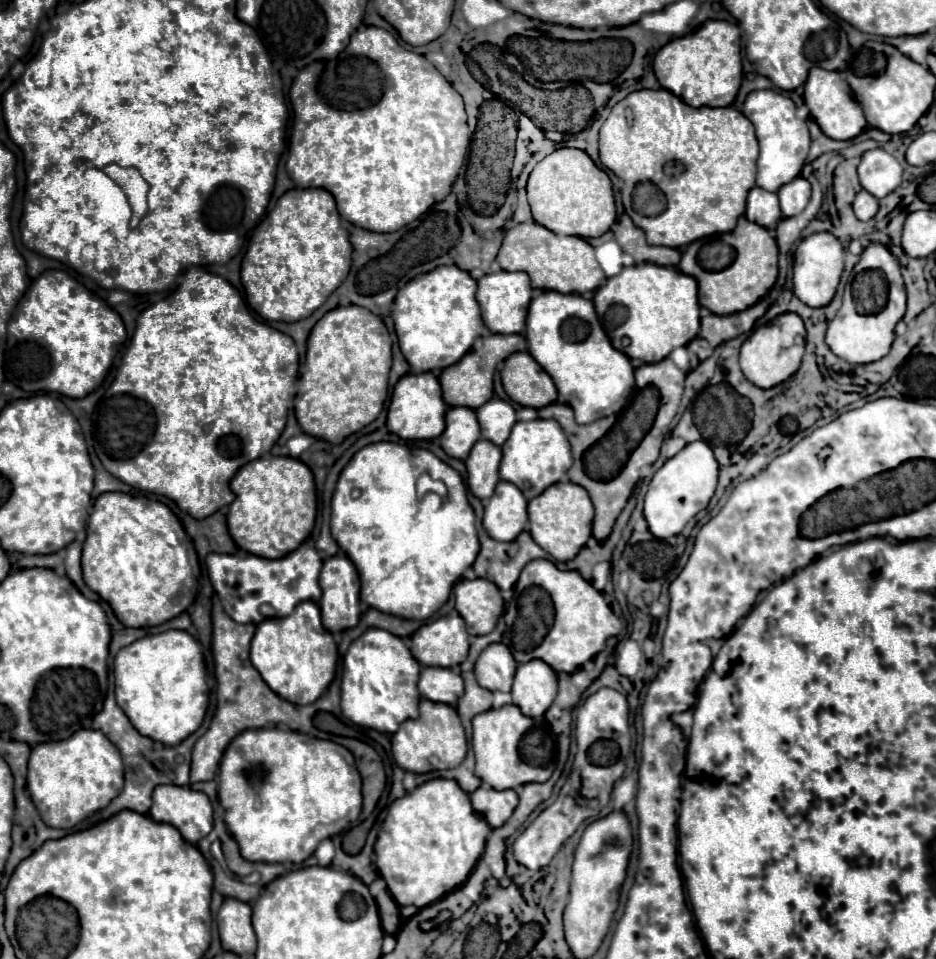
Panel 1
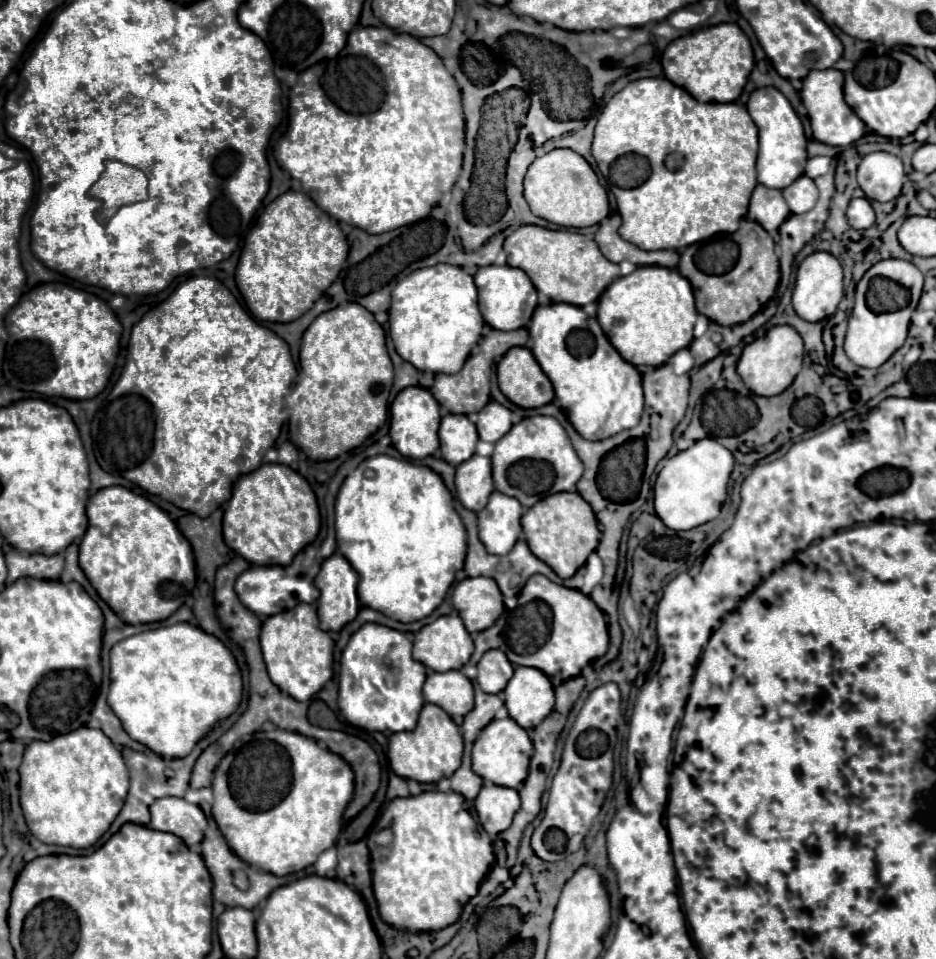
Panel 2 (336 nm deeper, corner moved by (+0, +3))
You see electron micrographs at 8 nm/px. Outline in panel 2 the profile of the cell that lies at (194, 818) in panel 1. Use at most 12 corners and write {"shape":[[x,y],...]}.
{"shape":[[180,797],[150,805],[152,829],[196,847],[208,827],[204,811]]}

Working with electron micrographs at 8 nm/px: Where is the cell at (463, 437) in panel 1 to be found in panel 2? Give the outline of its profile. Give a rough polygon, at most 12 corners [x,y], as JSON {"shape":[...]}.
{"shape":[[466,415],[440,423],[440,453],[460,465],[476,451],[476,425]]}

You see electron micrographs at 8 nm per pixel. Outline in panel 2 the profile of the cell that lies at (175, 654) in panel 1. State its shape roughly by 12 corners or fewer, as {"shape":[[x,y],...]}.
{"shape":[[190,623],[122,639],[108,703],[186,757],[242,697],[222,641]]}

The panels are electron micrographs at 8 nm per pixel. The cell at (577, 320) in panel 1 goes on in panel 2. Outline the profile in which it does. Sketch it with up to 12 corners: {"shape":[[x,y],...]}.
{"shape":[[570,303],[526,347],[590,441],[640,421],[642,377]]}

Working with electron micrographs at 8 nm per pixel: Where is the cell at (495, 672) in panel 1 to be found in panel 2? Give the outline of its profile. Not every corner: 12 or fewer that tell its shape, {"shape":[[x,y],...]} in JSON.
{"shape":[[500,649],[478,661],[478,685],[500,693],[514,667]]}

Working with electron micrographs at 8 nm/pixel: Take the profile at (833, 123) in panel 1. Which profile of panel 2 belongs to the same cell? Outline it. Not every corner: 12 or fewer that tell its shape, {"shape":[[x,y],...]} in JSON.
{"shape":[[812,69],[800,91],[814,137],[848,147],[866,133],[842,71]]}

